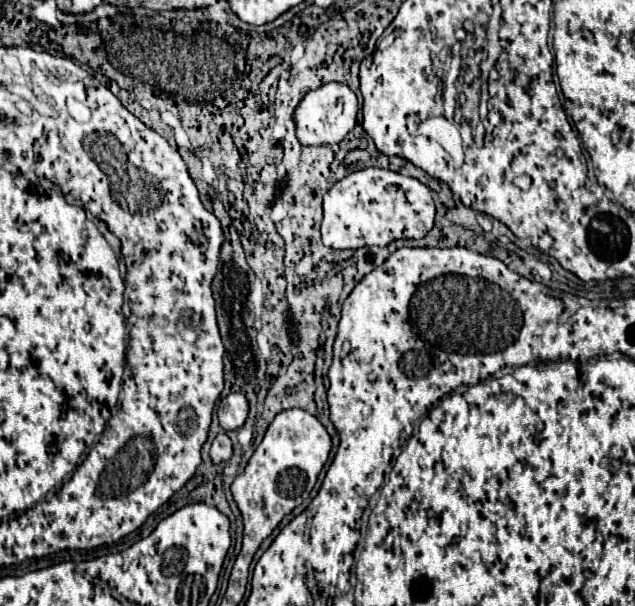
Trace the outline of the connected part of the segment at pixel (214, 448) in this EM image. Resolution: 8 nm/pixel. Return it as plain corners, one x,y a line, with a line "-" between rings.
219,433
219,435
213,439
213,445
211,445
211,459
213,459
213,463
229,461
231,455
233,455
231,439
227,437
227,433

